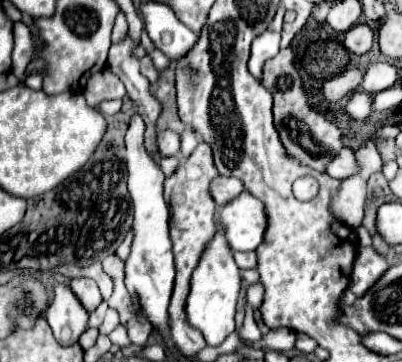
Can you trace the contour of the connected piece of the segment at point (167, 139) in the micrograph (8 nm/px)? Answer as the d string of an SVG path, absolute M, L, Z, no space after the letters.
M164 130L158 134L158 148L162 156L176 156L180 152L180 134L174 130Z

